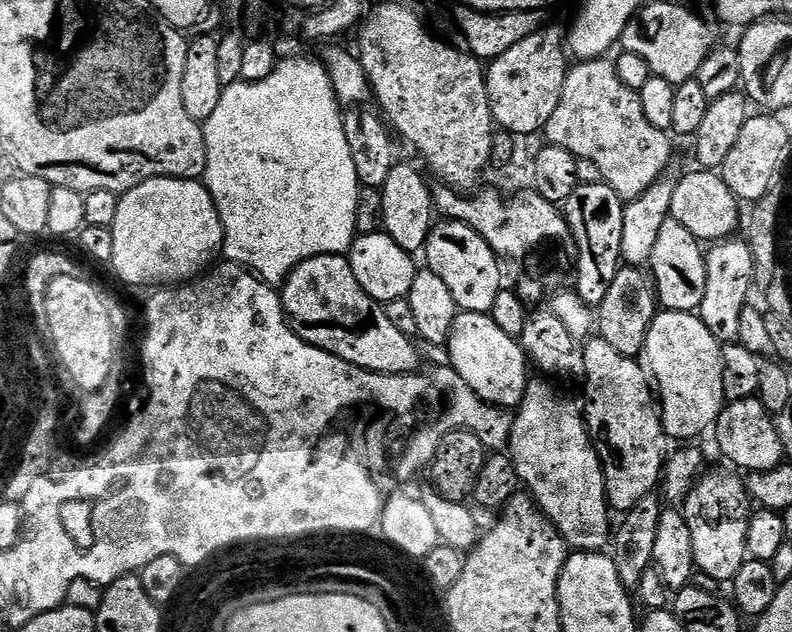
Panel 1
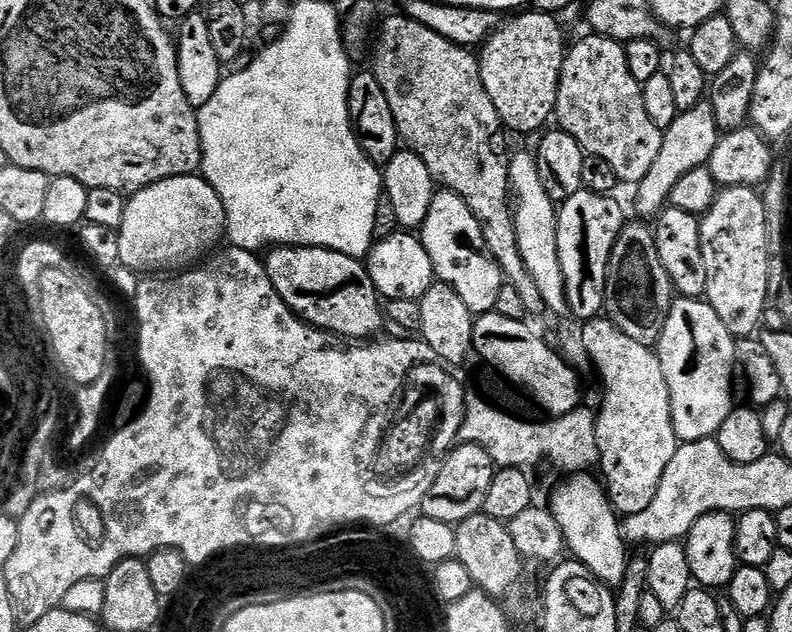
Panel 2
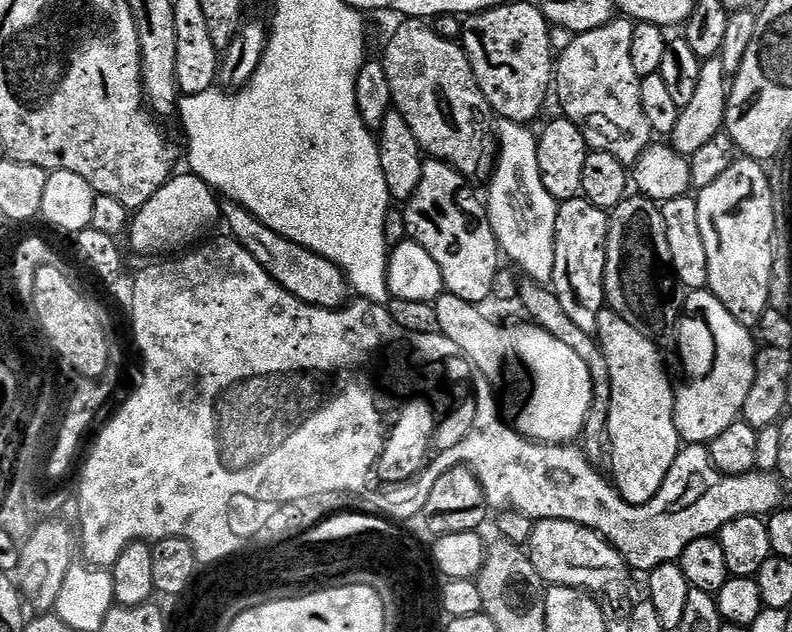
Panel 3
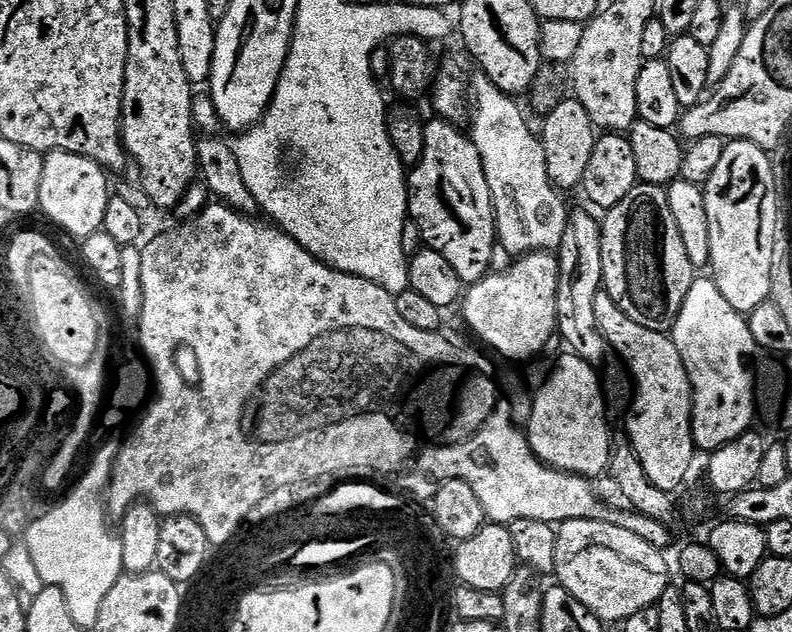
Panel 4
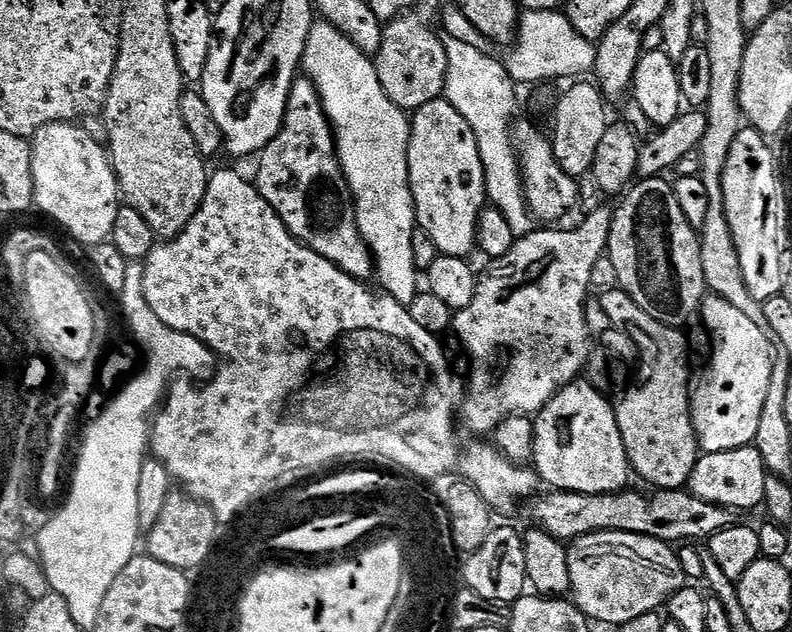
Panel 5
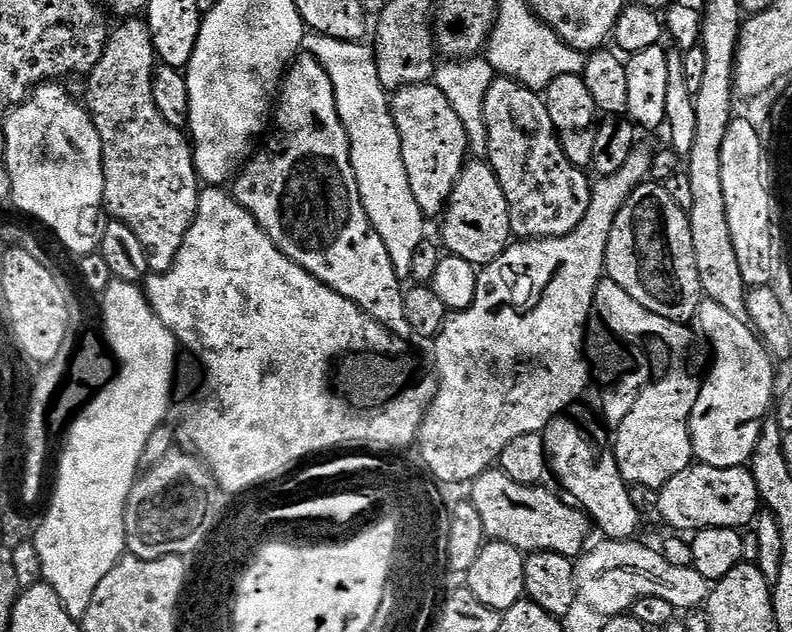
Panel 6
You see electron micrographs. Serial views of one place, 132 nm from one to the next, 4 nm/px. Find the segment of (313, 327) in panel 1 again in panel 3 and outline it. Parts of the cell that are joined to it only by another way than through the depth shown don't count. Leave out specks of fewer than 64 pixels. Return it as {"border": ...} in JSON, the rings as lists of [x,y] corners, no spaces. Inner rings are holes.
{"border":[[[225,199],[222,204],[222,220],[230,231],[231,239],[237,240],[243,248],[250,250],[254,258],[262,265],[282,287],[294,294],[302,302],[313,304],[319,308],[341,309],[349,303],[350,283],[348,276],[334,262],[290,242],[290,238],[282,238],[270,226],[258,222],[254,214],[250,214],[238,202]]]}

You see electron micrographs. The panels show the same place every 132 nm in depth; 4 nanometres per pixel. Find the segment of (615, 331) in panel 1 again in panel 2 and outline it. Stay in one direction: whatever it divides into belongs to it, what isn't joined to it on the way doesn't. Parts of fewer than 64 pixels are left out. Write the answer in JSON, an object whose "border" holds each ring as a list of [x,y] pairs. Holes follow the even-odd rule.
{"border":[[[625,223],[624,229],[614,242],[614,250],[606,278],[604,312],[612,326],[634,342],[655,346],[660,341],[668,311],[672,309],[674,289],[672,279],[662,266],[656,249],[656,233],[647,223]]]}

